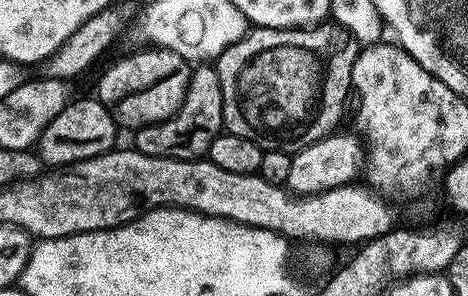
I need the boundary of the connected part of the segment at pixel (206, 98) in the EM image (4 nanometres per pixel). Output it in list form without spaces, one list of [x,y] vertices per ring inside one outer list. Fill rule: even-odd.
[[[201,63],[189,74],[189,86],[185,98],[173,116],[154,125],[145,125],[132,134],[132,144],[143,155],[170,157],[180,161],[195,161],[208,154],[209,147],[225,123],[223,115],[223,91],[216,68]]]

